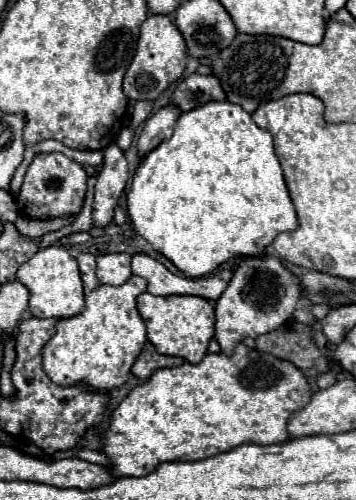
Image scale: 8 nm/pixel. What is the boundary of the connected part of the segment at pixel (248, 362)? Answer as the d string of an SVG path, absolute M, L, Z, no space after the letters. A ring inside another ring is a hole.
M240 342L236 348L234 348L234 354L232 356L226 356L226 354L206 354L204 360L200 364L182 364L182 366L176 366L176 368L162 368L162 370L156 370L156 374L152 374L152 378L148 378L142 386L136 386L124 400L122 404L114 410L112 414L112 422L110 422L110 430L106 432L104 436L104 454L110 458L112 462L112 468L110 472L116 474L116 476L148 476L152 474L160 464L164 462L188 462L188 460L204 460L204 458L210 458L210 456L216 456L216 454L222 454L222 452L230 452L234 448L238 448L240 444L246 444L246 442L254 442L254 440L260 440L260 444L276 444L276 442L286 442L290 440L290 434L288 434L288 418L298 412L300 408L304 408L312 398L312 390L310 390L310 384L306 380L306 376L302 374L300 368L296 368L292 362L288 360L280 360L272 354L266 354L266 352L258 352L258 350L250 350L244 342Z

